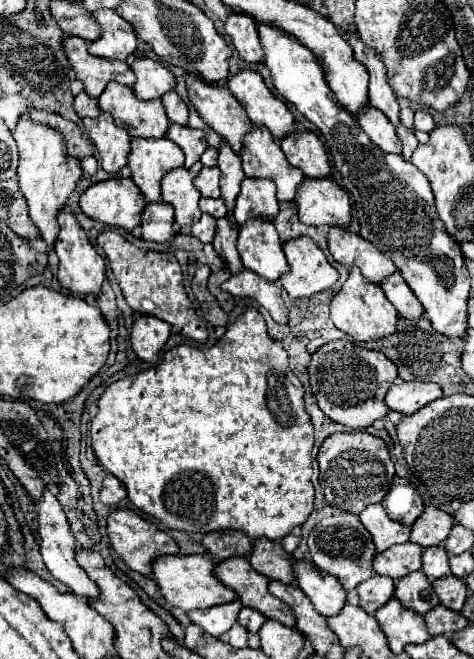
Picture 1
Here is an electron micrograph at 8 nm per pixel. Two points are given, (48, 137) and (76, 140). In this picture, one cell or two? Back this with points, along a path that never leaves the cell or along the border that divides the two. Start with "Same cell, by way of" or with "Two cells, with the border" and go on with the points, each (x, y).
Two cells, with the border (27, 112), (35, 122), (42, 122), (59, 130), (66, 140), (66, 149), (69, 156), (78, 158), (80, 161)

